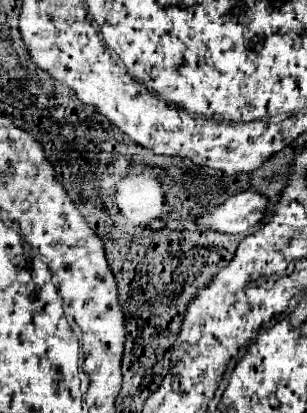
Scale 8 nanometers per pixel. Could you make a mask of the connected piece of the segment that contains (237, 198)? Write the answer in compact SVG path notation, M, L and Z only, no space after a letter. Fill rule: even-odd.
M254 190L238 192L224 204L194 218L194 224L202 230L216 230L226 234L242 234L262 220L266 198Z

